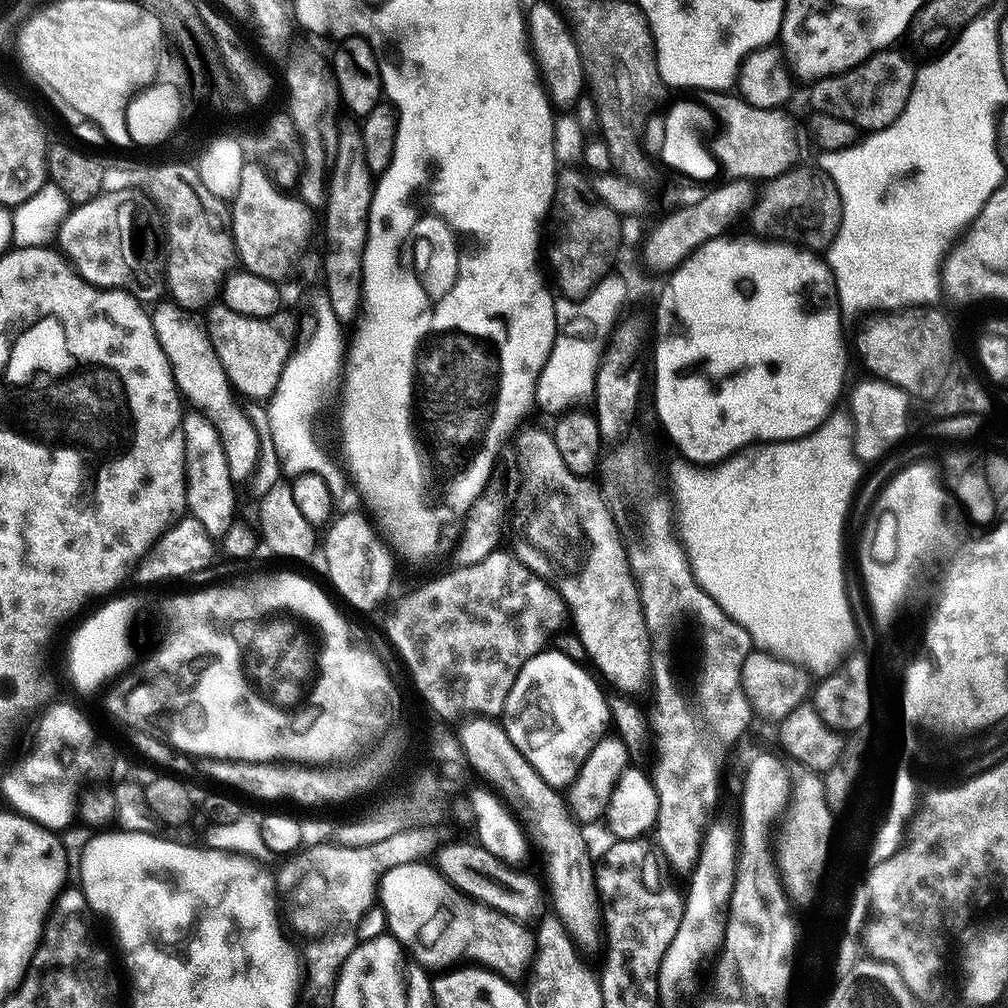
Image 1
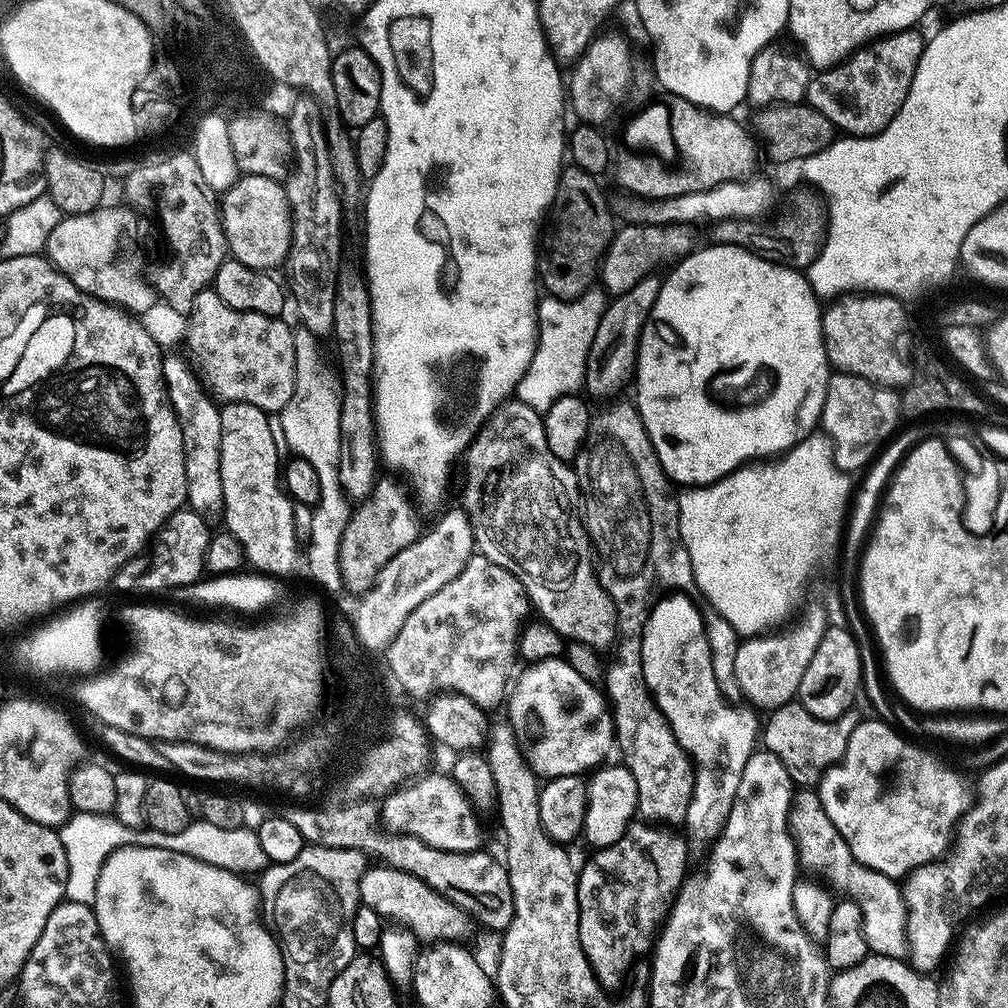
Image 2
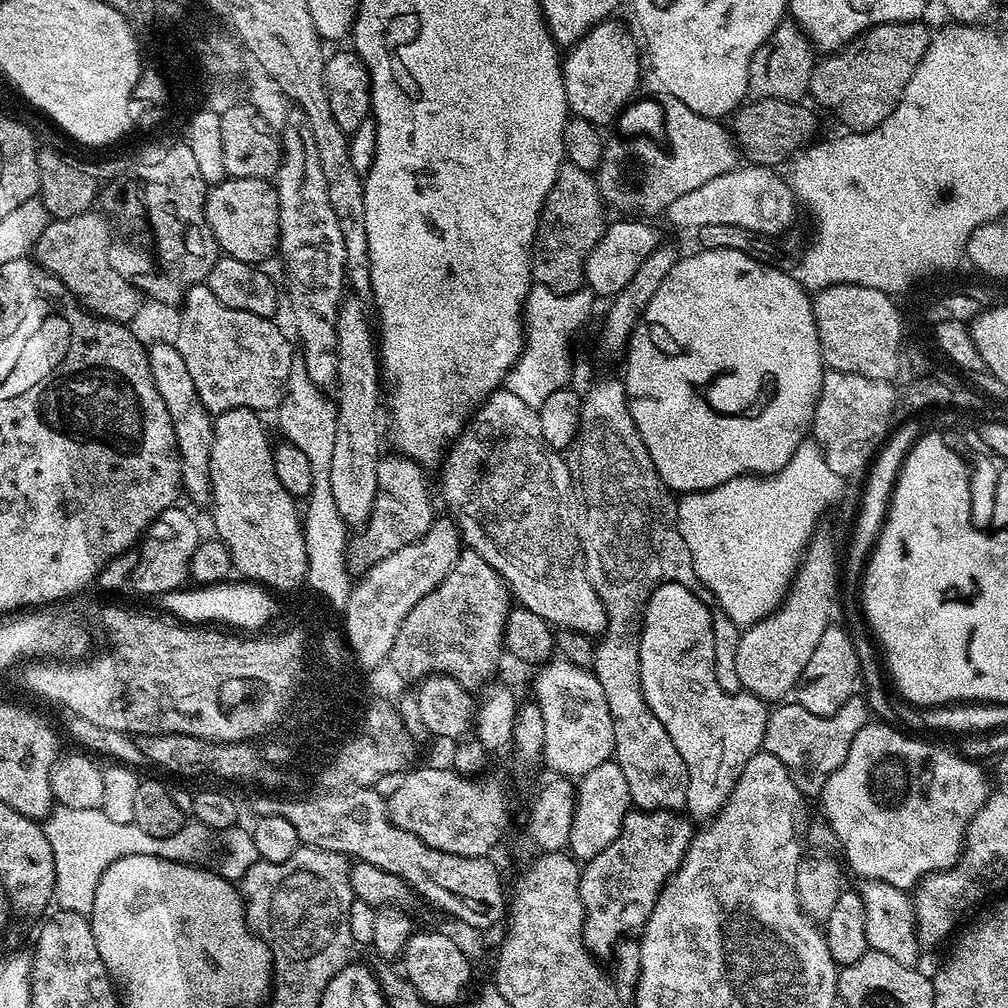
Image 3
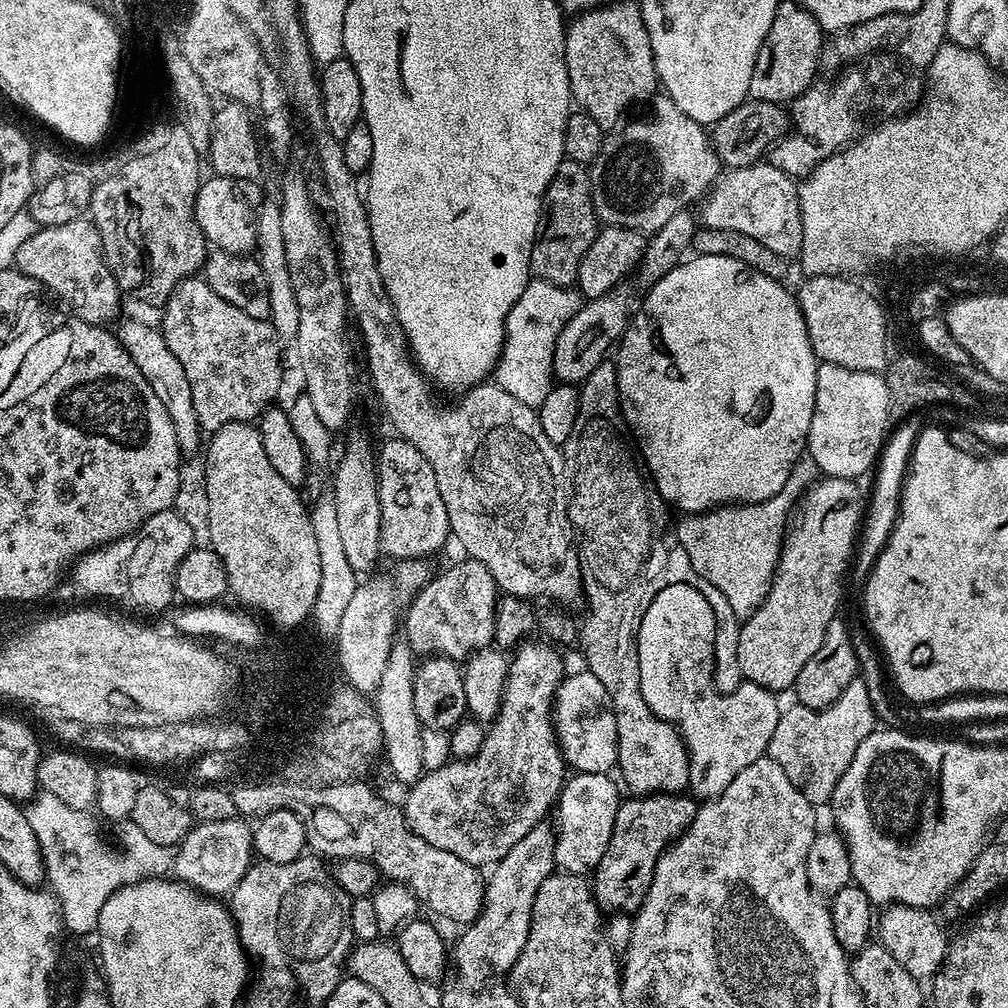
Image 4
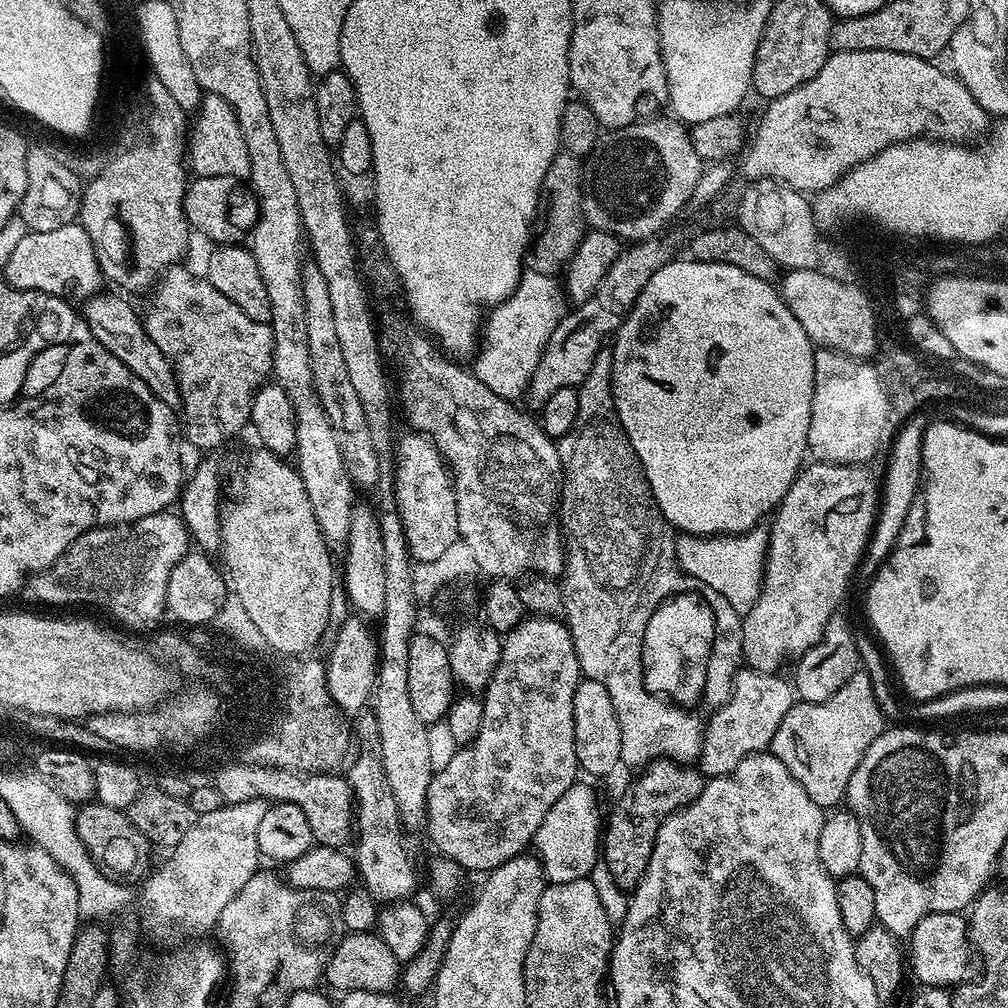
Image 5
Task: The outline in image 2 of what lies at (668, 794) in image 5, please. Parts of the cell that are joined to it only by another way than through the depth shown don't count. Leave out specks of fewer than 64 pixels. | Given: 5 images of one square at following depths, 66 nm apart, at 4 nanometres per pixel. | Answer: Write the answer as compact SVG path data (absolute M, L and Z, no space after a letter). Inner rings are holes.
M632 822L618 842L593 851L592 860L586 861L584 868L582 864L579 869L576 889L580 907L580 945L590 962L596 981L609 994L616 994L616 991L619 993L631 977L636 964L653 951L658 933L663 929L673 903L685 883L684 871L690 865L688 841L683 835L675 836L672 832L675 831L664 826Z

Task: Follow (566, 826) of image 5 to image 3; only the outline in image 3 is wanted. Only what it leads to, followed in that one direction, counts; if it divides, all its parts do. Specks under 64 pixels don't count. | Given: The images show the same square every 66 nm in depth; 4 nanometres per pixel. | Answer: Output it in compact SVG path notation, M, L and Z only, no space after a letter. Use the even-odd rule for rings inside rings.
M614 760L595 767L577 783L574 822L568 839L571 855L580 862L595 858L618 836L621 824L631 811L632 799L626 776Z

